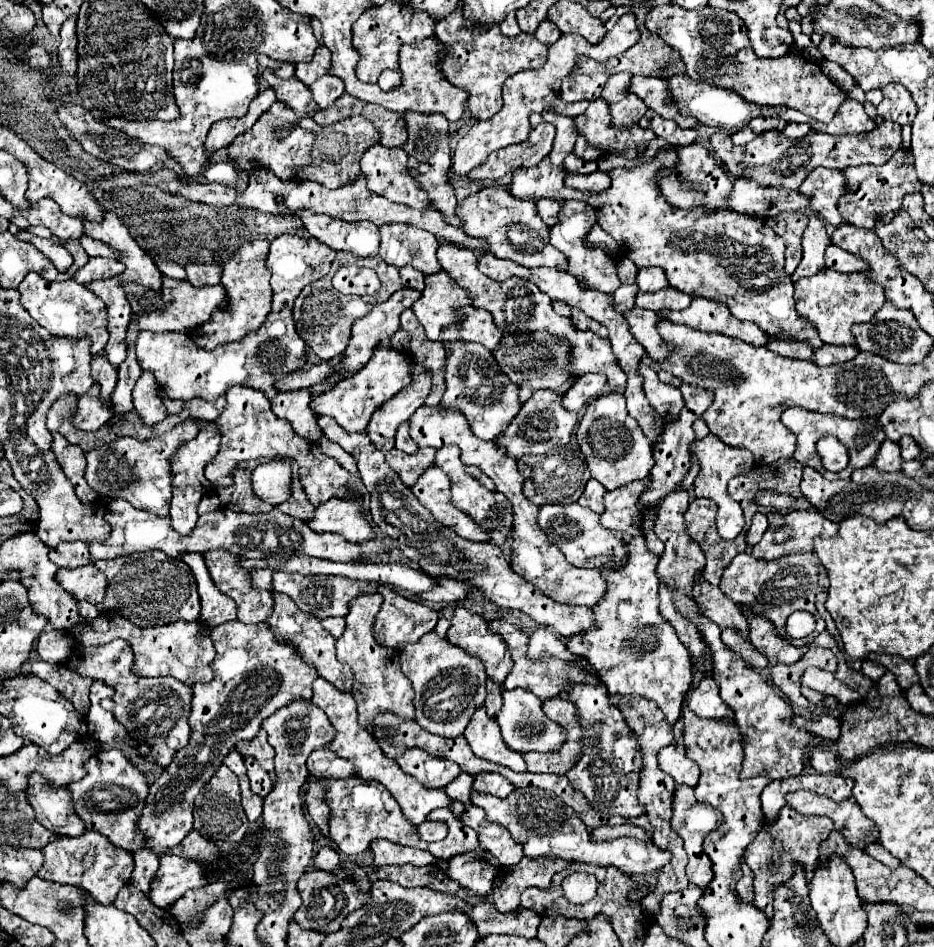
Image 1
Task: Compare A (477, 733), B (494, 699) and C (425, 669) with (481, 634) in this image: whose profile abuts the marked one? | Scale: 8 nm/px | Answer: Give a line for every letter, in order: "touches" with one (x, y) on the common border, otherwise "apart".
A: apart
B: touches (494, 681)
C: touches (460, 647)

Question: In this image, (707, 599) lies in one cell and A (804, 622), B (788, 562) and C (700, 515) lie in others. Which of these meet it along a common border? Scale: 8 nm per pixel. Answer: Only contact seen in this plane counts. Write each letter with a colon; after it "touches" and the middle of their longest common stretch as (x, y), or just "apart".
A: apart
B: touches (728, 597)
C: touches (708, 581)

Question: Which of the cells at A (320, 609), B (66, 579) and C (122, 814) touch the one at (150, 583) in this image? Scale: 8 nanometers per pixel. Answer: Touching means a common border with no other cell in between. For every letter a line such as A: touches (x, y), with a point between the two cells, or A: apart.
A: apart
B: touches (105, 590)
C: apart

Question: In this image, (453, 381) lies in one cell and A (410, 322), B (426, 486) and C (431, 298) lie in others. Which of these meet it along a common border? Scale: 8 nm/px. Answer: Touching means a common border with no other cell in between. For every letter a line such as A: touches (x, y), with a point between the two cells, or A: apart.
A: touches (444, 373)
B: apart
C: touches (470, 341)

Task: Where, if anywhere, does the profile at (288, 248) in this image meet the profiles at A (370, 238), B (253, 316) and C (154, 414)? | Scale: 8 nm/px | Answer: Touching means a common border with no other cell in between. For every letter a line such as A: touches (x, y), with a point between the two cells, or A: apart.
A: touches (323, 243)
B: touches (250, 331)
C: touches (154, 376)

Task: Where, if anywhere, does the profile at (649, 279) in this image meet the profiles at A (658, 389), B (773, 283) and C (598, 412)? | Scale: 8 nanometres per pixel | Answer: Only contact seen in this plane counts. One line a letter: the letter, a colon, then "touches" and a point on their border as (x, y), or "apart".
A: apart
B: touches (661, 269)
C: apart

